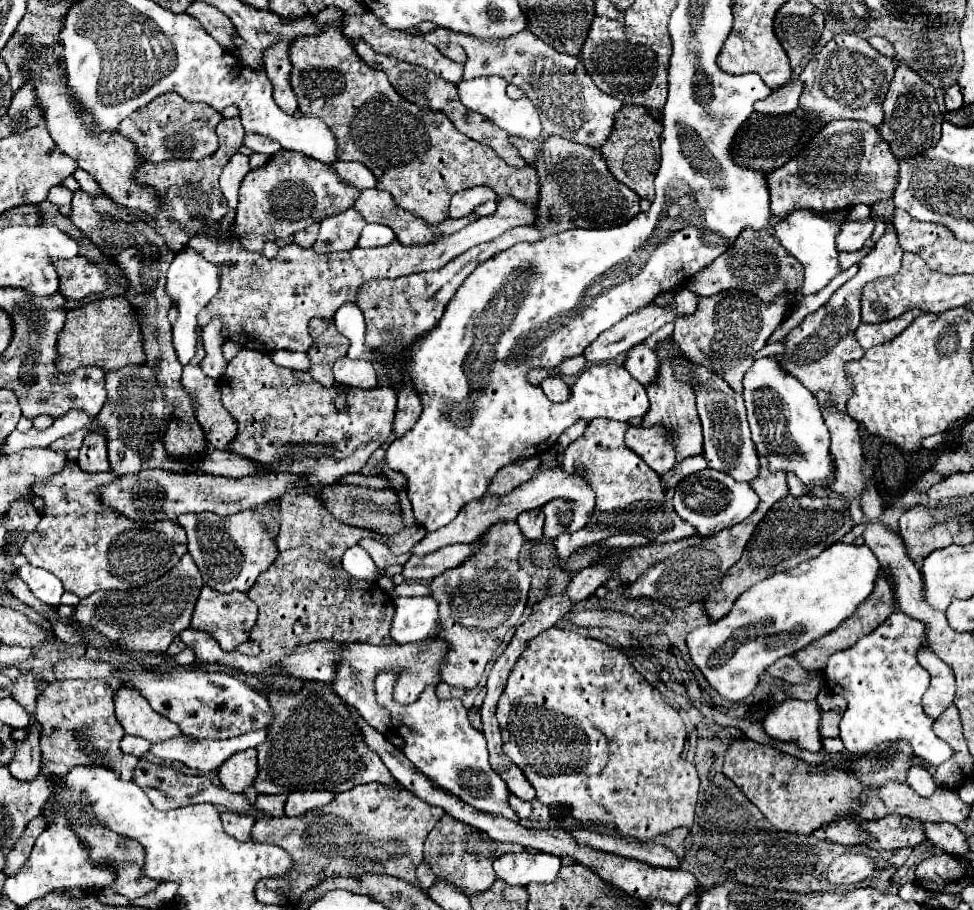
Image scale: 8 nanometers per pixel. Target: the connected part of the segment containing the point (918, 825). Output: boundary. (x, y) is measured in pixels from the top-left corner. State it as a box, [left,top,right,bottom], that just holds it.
[862,814,924,848]

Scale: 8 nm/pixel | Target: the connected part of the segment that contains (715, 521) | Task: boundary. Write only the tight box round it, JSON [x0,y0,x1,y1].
[674,470,758,536]

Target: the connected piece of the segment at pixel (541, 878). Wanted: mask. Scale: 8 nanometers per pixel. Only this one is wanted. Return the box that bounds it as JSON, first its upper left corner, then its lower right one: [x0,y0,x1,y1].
[494,850,558,886]

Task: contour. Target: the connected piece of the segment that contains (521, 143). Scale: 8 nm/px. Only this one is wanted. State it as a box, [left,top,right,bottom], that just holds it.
[424,28,624,166]

